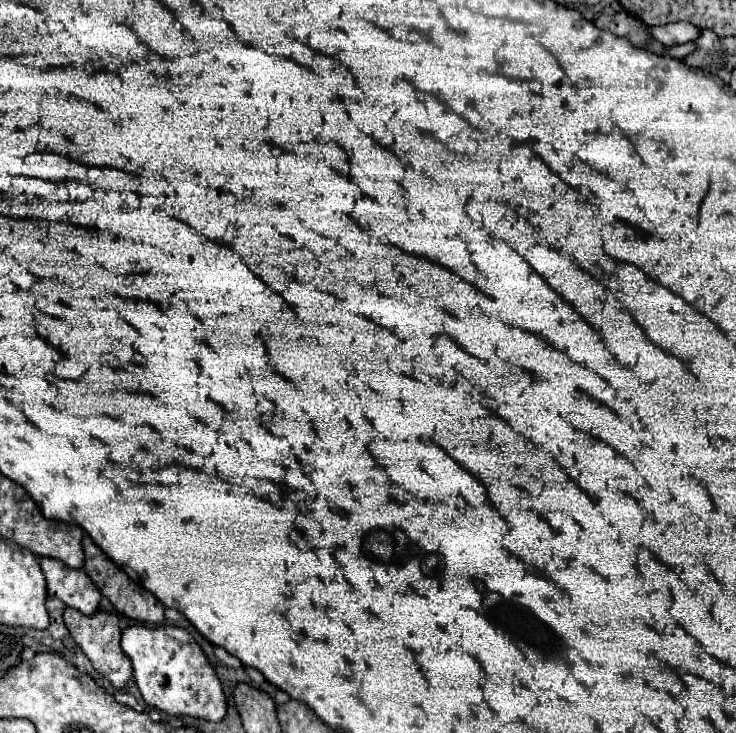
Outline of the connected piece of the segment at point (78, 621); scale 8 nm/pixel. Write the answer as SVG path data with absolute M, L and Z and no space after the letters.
M67 607L63 611L63 621L65 621L71 637L75 639L75 643L81 647L81 651L93 663L95 671L101 673L113 687L123 689L127 685L127 681L133 677L133 669L131 669L127 655L119 647L119 639L121 639L119 617L115 613L105 613L105 611L97 611L93 615L83 615L77 609Z

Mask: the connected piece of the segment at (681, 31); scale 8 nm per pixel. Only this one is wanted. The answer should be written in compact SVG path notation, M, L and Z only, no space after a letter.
M671 23L671 25L661 25L661 27L647 27L647 31L653 39L663 43L665 47L671 47L671 45L693 41L701 29L693 27L691 23Z

